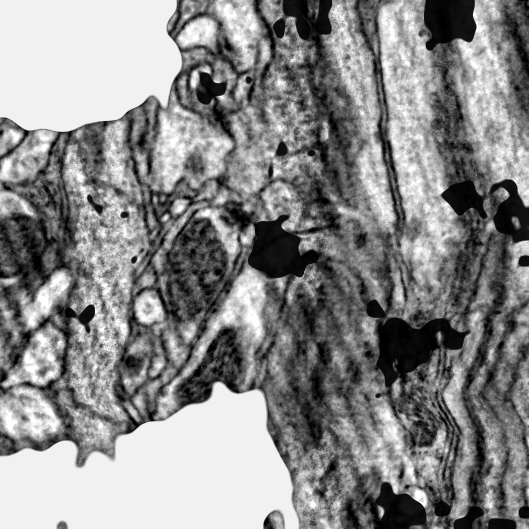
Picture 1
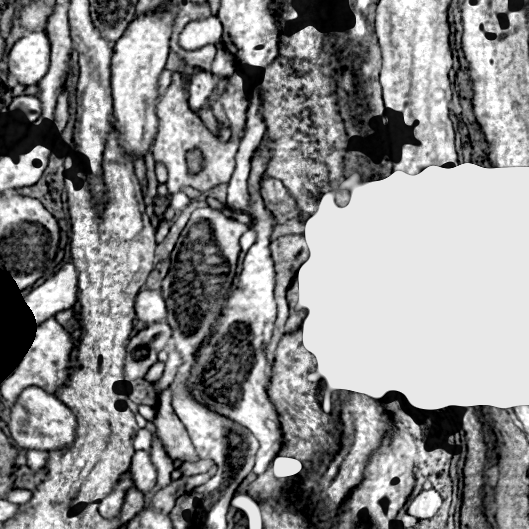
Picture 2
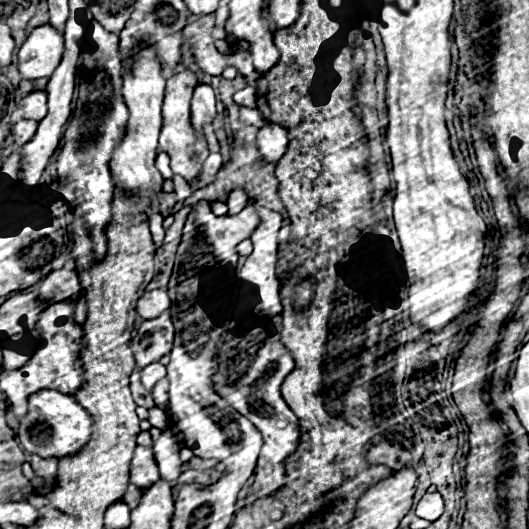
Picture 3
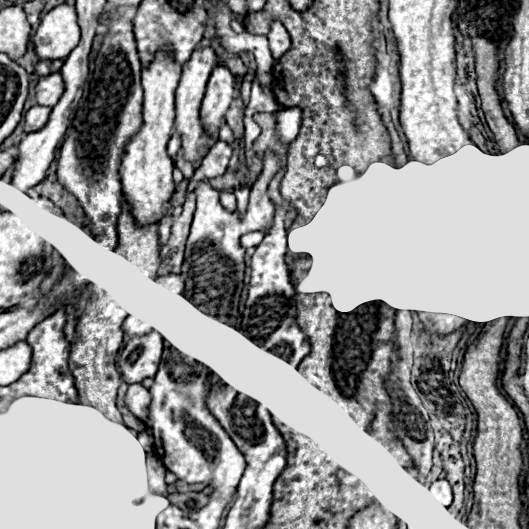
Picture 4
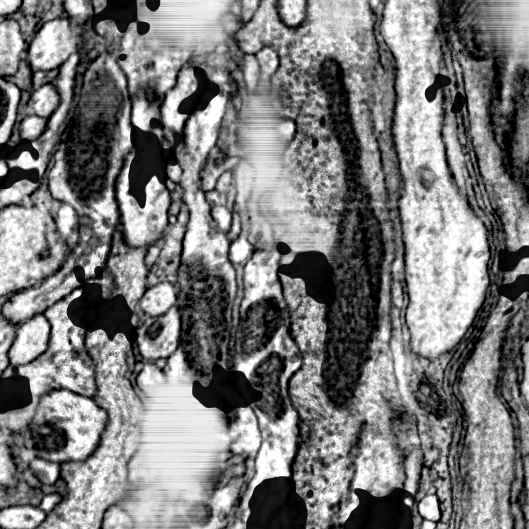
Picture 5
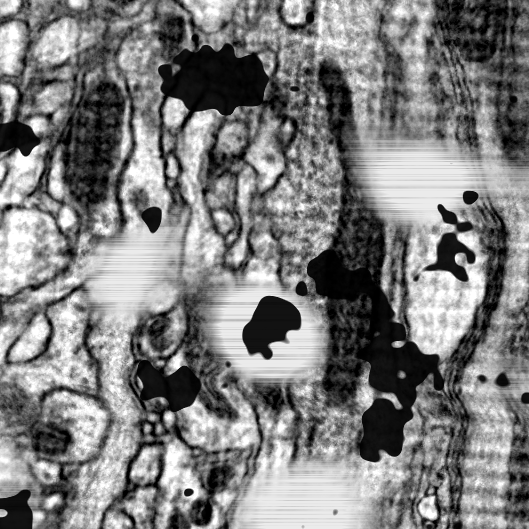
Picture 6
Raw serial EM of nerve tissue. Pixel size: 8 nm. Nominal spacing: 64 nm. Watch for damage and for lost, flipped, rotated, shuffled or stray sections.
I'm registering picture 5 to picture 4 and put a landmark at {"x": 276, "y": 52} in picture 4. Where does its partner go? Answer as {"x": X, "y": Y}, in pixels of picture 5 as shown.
{"x": 264, "y": 68}

